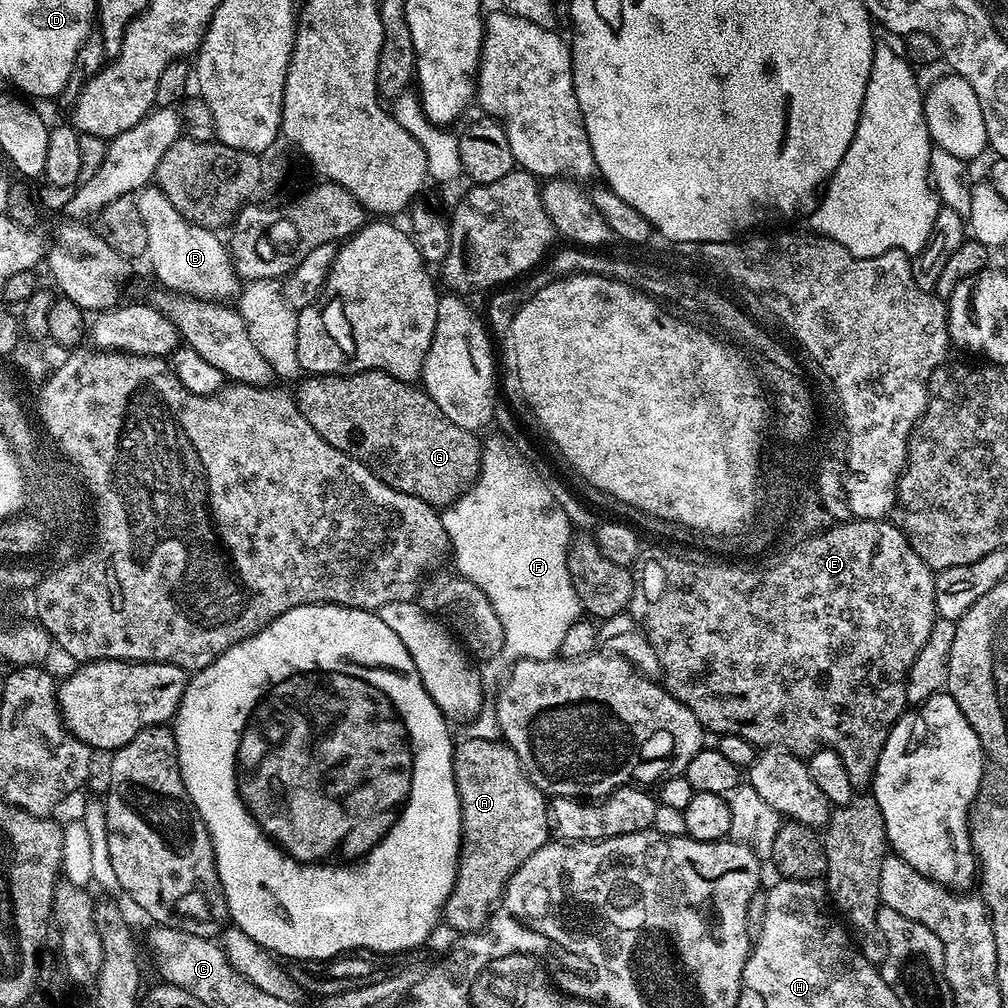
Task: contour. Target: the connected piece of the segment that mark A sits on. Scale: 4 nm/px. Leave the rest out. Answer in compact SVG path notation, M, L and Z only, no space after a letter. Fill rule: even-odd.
M496 738L465 739L455 745L452 753L454 782L460 799L460 865L442 913L443 923L448 923L456 934L486 928L512 875L530 854L550 840L549 801L524 773L518 754Z

